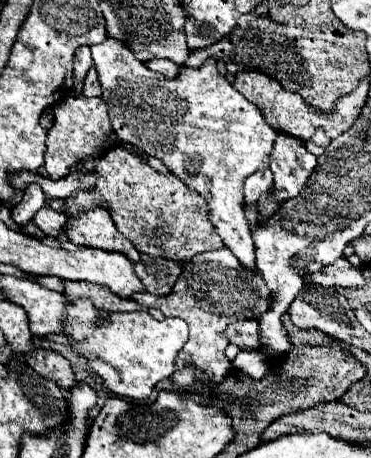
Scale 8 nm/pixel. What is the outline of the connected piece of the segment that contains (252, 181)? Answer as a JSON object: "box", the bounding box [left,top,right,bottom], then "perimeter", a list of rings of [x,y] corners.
{"box":[245,174,273,226],"perimeter":[[[253,174],[245,178],[245,216],[251,226],[257,222],[257,200],[261,194],[269,192],[269,188],[273,188],[271,174]]]}

